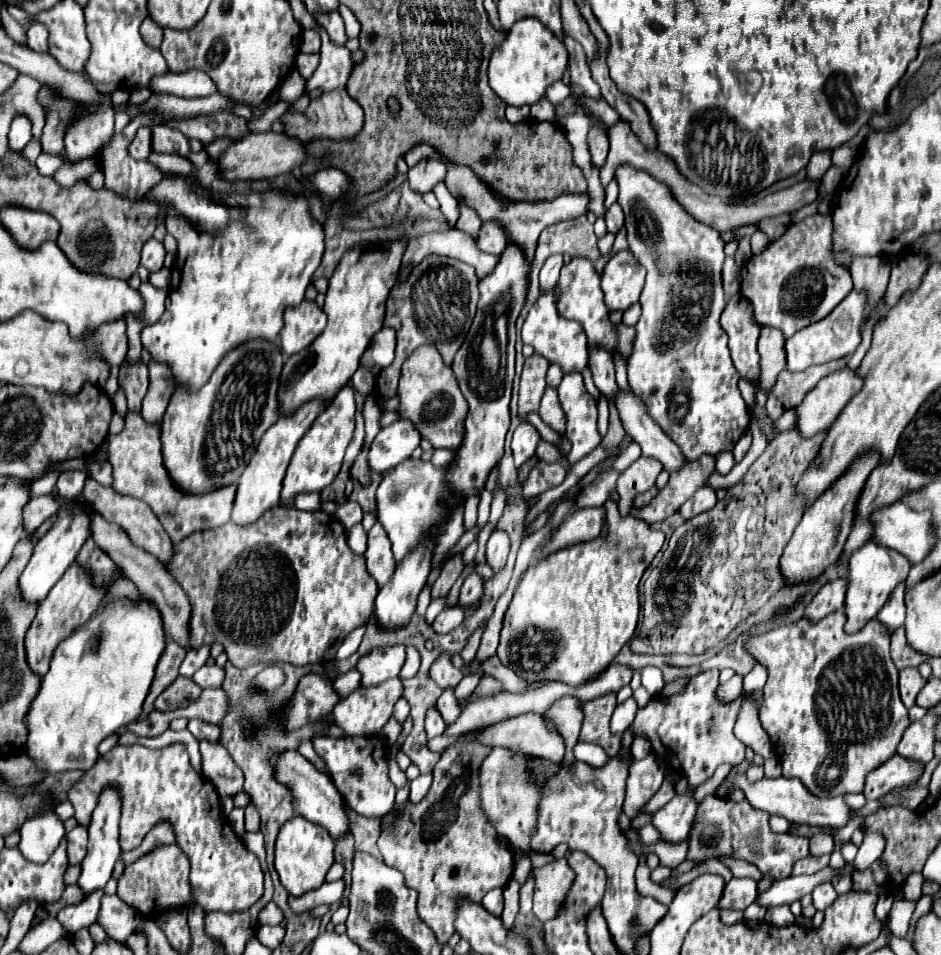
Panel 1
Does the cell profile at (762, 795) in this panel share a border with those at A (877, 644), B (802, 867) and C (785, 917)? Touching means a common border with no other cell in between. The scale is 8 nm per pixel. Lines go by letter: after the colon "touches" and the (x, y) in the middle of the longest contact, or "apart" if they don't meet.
A: touches (809, 790)
B: apart
C: apart

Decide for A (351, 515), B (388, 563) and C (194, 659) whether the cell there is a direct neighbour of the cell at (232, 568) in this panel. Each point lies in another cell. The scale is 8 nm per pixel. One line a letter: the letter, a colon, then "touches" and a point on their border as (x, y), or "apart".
A: touches (340, 522)
B: touches (370, 573)
C: touches (201, 646)

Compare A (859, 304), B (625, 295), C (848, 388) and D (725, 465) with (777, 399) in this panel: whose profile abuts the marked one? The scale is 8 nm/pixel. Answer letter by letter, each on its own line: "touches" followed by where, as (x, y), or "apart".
A: touches (815, 364)
B: apart
C: touches (817, 383)
D: apart

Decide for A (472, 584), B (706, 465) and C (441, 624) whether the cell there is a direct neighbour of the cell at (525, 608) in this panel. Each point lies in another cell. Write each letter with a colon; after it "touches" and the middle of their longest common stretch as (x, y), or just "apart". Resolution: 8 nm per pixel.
A: apart
B: touches (640, 519)
C: apart

